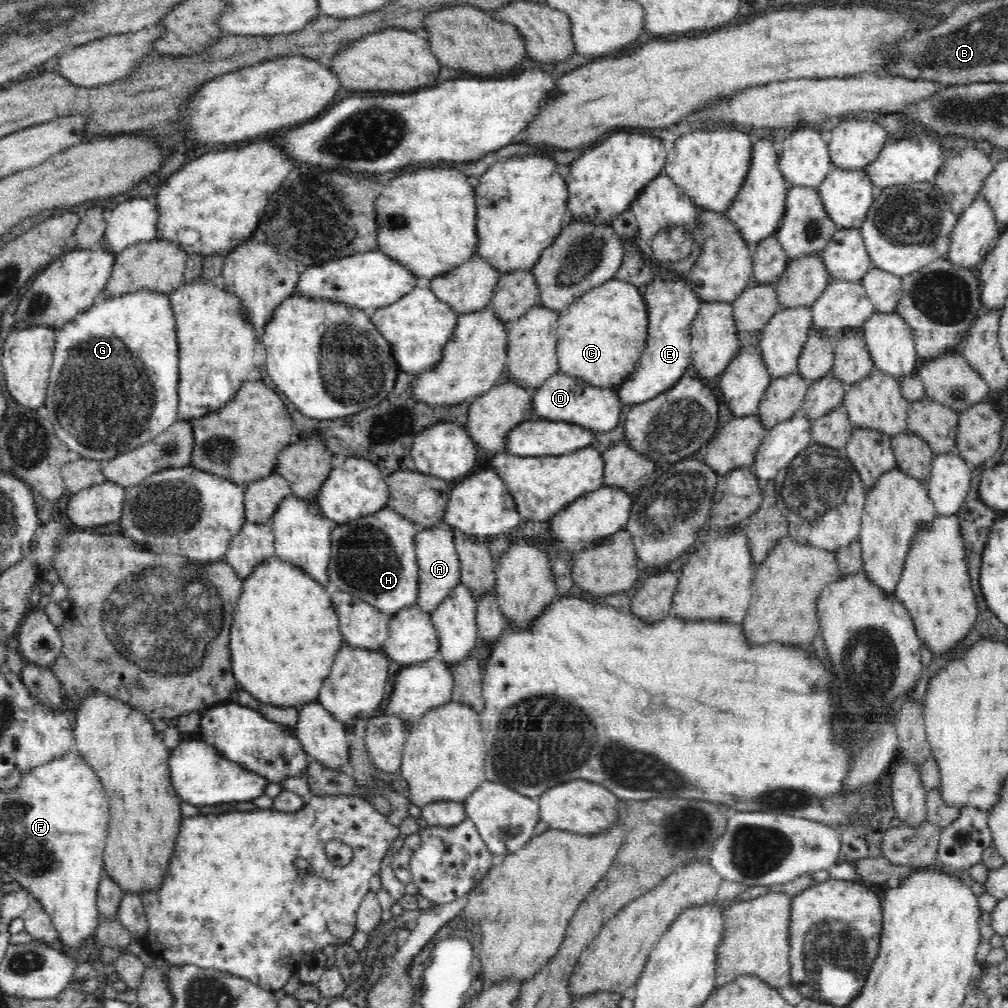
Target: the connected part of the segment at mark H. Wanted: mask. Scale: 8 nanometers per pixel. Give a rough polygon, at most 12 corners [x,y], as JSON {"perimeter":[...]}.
{"perimeter":[[389,506],[331,532],[330,586],[387,617],[417,602],[416,523]]}

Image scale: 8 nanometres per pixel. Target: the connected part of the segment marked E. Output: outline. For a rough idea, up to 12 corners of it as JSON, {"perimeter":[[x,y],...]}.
{"perimeter":[[652,279],[649,331],[636,370],[616,391],[645,403],[693,360],[700,299],[684,280]]}

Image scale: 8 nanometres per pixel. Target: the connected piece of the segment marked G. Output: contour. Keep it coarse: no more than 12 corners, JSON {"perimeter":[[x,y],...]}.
{"perimeter":[[98,295],[55,334],[46,408],[107,461],[178,417],[169,295]]}

